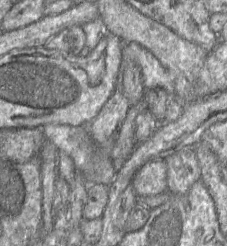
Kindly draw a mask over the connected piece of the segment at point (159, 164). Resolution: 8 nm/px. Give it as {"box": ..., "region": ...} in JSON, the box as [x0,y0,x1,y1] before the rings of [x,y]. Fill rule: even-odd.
{"box":[132,159,168,197],"region":[[[165,159],[144,164],[135,173],[132,186],[138,197],[155,196],[168,190],[168,168]]]}

